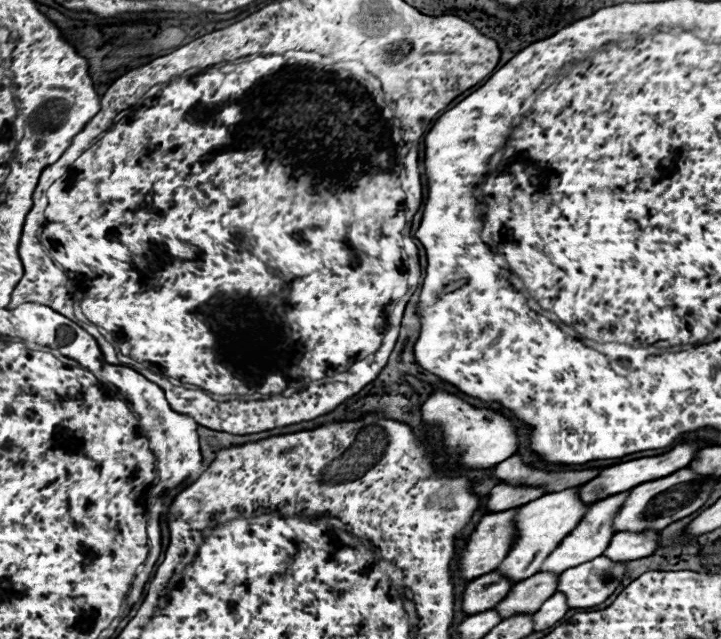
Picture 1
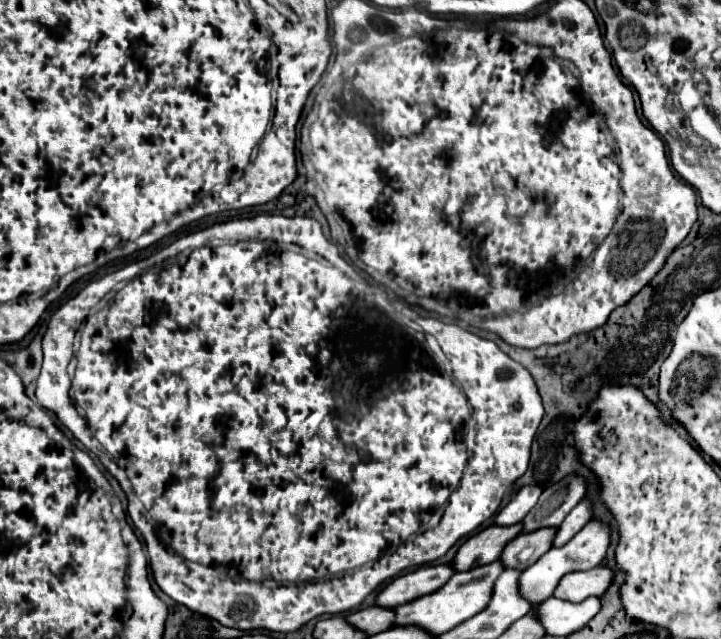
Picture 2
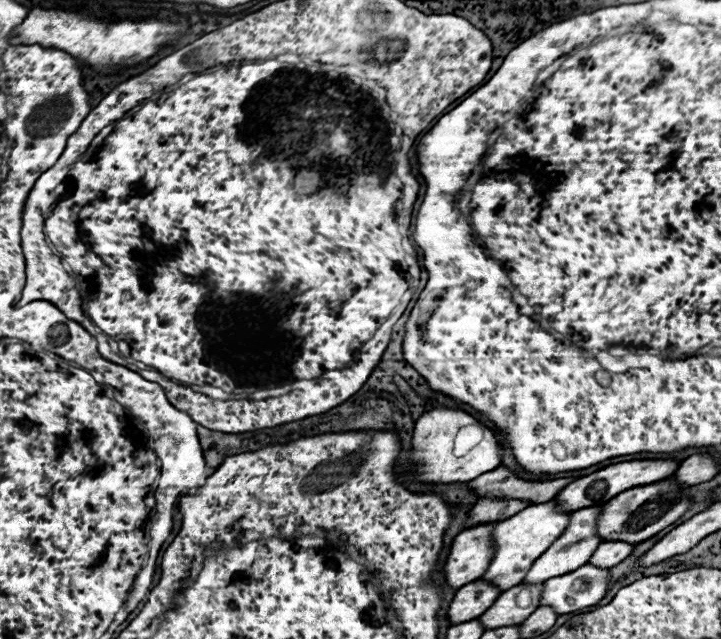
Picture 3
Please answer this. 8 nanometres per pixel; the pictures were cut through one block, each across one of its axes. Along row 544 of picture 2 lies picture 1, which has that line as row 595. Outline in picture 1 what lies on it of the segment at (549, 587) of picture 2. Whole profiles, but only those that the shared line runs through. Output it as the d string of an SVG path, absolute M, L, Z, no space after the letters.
M600 556L560 574L556 592L566 596L568 608L590 608L602 604L622 582L624 562L610 562Z

